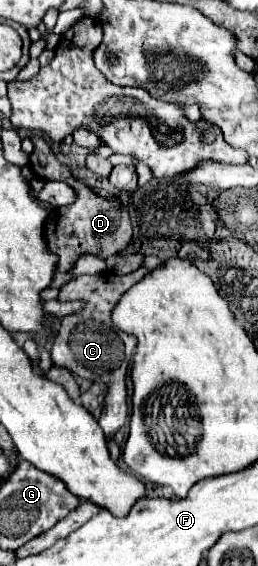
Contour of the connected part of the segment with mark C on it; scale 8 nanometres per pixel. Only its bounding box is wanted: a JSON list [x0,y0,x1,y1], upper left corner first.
[51,269,151,439]

